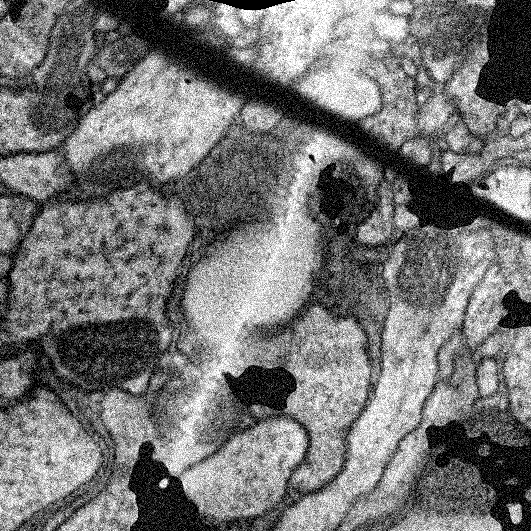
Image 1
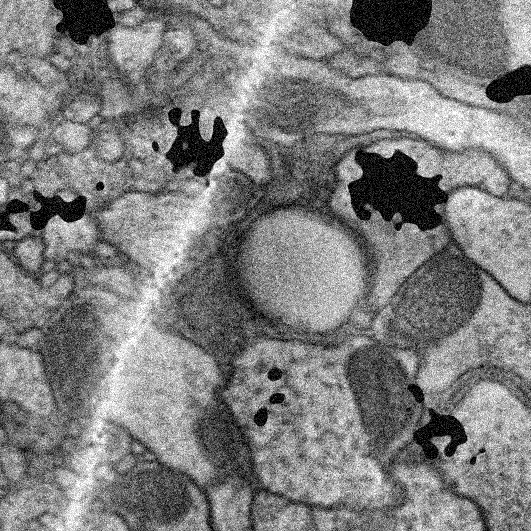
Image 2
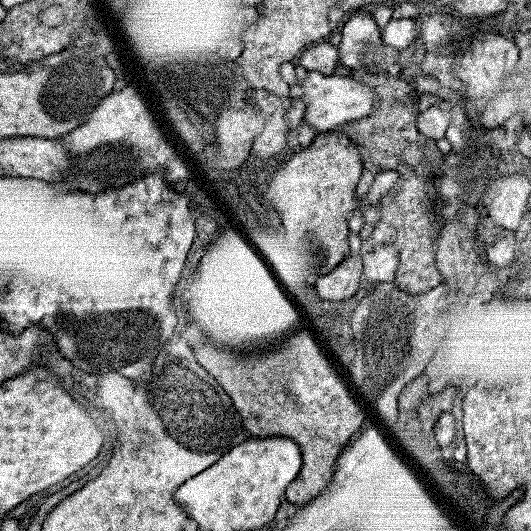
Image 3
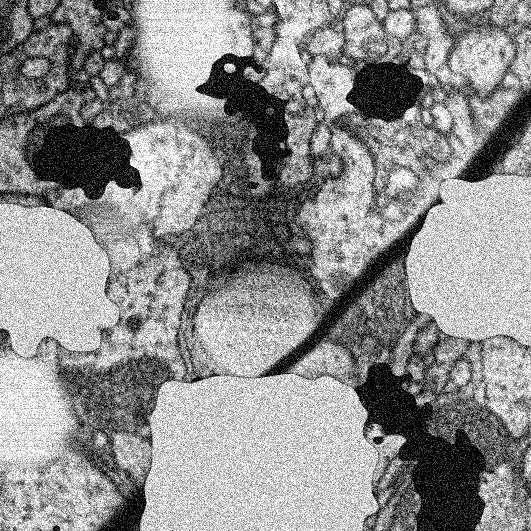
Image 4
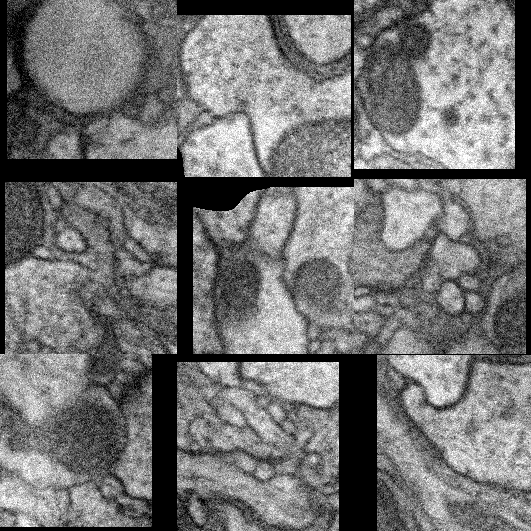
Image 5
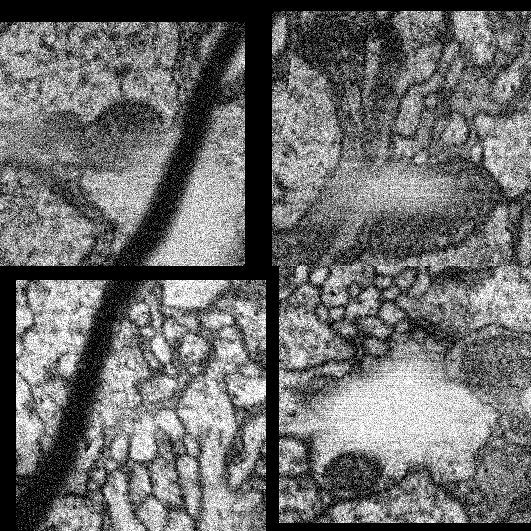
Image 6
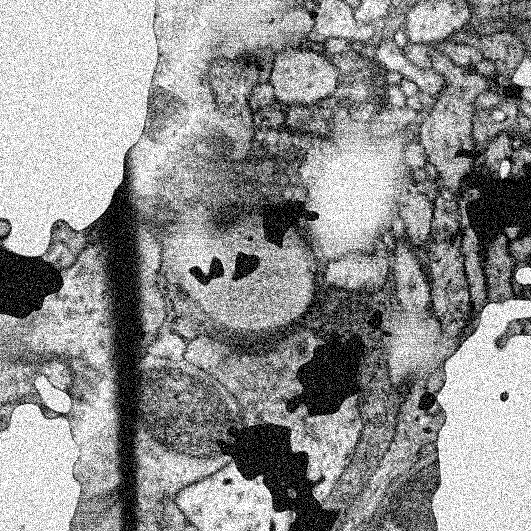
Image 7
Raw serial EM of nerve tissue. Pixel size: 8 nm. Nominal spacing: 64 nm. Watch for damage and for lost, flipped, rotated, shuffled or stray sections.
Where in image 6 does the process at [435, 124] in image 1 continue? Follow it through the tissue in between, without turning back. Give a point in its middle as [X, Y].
[161, 349]

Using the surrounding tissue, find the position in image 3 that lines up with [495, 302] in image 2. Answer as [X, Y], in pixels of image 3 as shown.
[183, 464]

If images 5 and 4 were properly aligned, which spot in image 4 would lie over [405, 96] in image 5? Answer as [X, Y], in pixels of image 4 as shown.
[132, 377]

